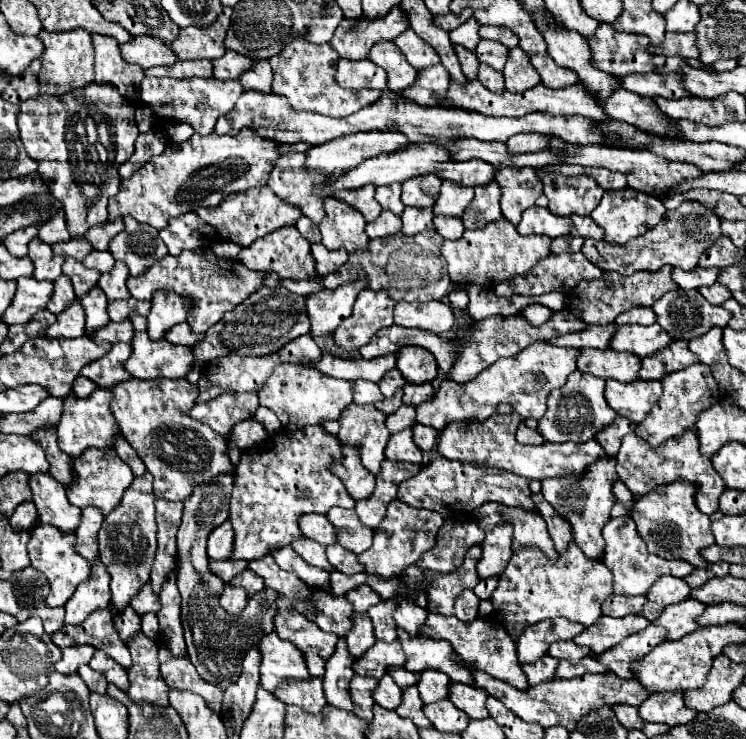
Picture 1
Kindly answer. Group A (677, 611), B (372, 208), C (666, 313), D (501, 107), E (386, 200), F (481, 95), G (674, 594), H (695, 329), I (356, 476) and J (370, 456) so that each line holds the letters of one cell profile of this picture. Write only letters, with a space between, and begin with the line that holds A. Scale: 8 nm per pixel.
A
B
C H
D F
E
G
I
J

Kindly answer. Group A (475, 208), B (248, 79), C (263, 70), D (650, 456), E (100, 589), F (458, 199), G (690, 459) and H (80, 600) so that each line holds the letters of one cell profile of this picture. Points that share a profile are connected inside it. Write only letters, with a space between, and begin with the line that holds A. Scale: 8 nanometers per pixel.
A
B C
D G
E H
F

